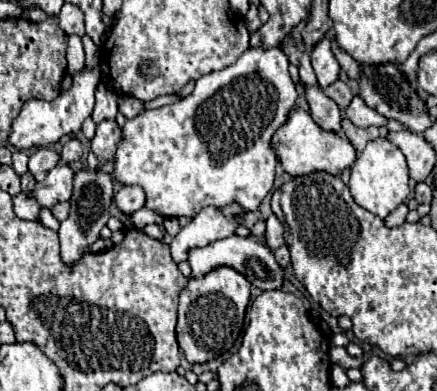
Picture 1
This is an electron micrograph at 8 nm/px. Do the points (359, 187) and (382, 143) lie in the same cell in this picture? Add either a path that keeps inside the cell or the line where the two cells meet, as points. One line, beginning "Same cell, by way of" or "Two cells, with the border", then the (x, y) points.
Same cell, by way of (361, 187), (372, 171)

